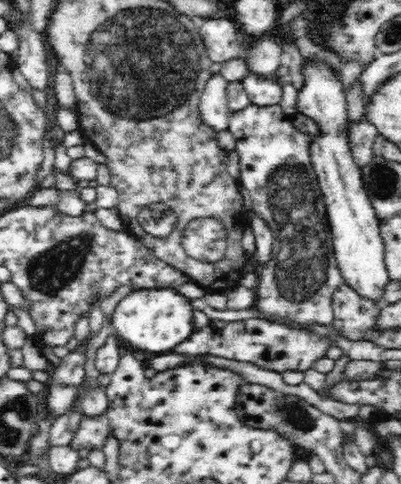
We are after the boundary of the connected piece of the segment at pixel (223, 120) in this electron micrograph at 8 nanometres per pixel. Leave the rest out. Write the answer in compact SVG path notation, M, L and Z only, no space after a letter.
M219 73L211 74L199 94L199 112L204 123L220 131L229 127L232 111L228 109L226 87L228 80Z

